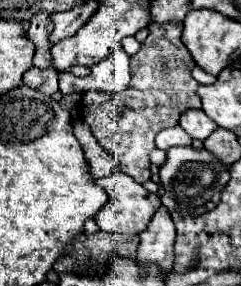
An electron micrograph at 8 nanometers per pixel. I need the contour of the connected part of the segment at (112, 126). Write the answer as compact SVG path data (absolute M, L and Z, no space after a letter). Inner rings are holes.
M151 23L149 25L155 49L161 51L161 57L157 55L153 59L153 65L139 65L143 63L143 55L137 53L131 57L133 65L133 81L123 93L97 93L87 91L81 97L79 113L81 119L89 125L95 139L109 151L109 155L117 163L117 171L133 177L137 183L145 183L151 177L151 163L149 153L155 149L155 135L163 127L173 127L179 121L179 115L185 109L201 107L201 101L197 97L199 83L191 77L191 69L195 67L195 61L191 59L191 67L187 67L187 55L189 51L181 43L181 23ZM139 69L143 71L161 71L161 75L139 75Z

